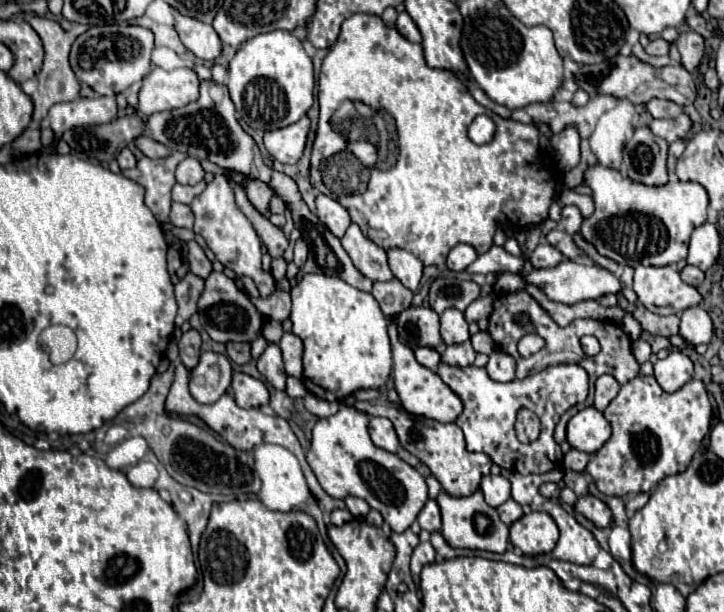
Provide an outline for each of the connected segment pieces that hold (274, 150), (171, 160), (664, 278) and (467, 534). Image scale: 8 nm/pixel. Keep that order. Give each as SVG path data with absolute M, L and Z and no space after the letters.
M305 115L283 129L267 131L263 135L263 145L273 159L281 163L295 163L303 155L307 133L309 133L309 117Z
M173 153L165 159L143 157L135 169L121 171L125 177L145 187L145 205L157 221L167 221L171 209L171 187L175 185L175 167L185 155Z
M639 265L633 275L633 291L653 313L663 313L661 309L681 315L683 309L701 303L701 295L695 287L681 281L675 265L665 267L643 267Z
M477 489L469 497L451 497L449 493L441 491L437 503L443 517L441 533L447 541L451 541L451 545L463 549L483 549L493 553L503 553L509 549L509 527L503 525L503 521L499 521L497 511L485 503L481 489Z

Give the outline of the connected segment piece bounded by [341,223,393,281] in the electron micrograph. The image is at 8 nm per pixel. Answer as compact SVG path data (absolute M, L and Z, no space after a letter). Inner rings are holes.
M351 223L347 233L341 239L343 249L349 253L353 265L371 281L389 281L393 279L393 273L387 265L385 249L375 245L371 239L367 239L359 225Z

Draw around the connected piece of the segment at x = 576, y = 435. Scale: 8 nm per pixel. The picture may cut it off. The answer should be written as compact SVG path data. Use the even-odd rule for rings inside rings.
M585 407L567 423L567 441L583 453L595 453L611 437L611 425L595 407Z

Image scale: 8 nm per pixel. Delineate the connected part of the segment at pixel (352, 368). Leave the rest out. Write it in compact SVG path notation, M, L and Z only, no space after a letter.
M303 275L291 289L293 333L305 343L303 383L325 401L341 401L357 389L379 389L391 373L387 317L371 293L359 291L337 277Z

